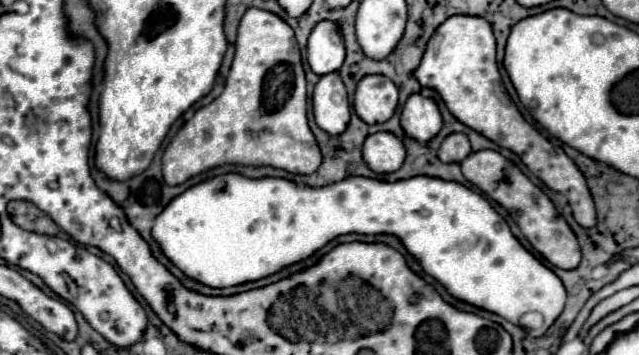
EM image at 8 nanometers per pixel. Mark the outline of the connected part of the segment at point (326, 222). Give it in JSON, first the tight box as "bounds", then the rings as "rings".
{"bounds":[152,173,566,335],"rings":[[[228,173],[186,189],[182,195],[170,201],[170,205],[156,217],[152,227],[152,237],[160,245],[162,253],[186,277],[218,289],[274,275],[308,259],[328,241],[346,233],[398,237],[406,251],[420,261],[424,273],[446,287],[454,299],[496,313],[514,325],[518,325],[524,313],[538,311],[544,317],[542,335],[564,309],[566,289],[562,281],[520,245],[506,221],[490,207],[490,203],[480,193],[460,183],[436,177],[420,175],[396,183],[348,177],[326,187],[310,189],[286,179],[248,179],[238,173]]]}

